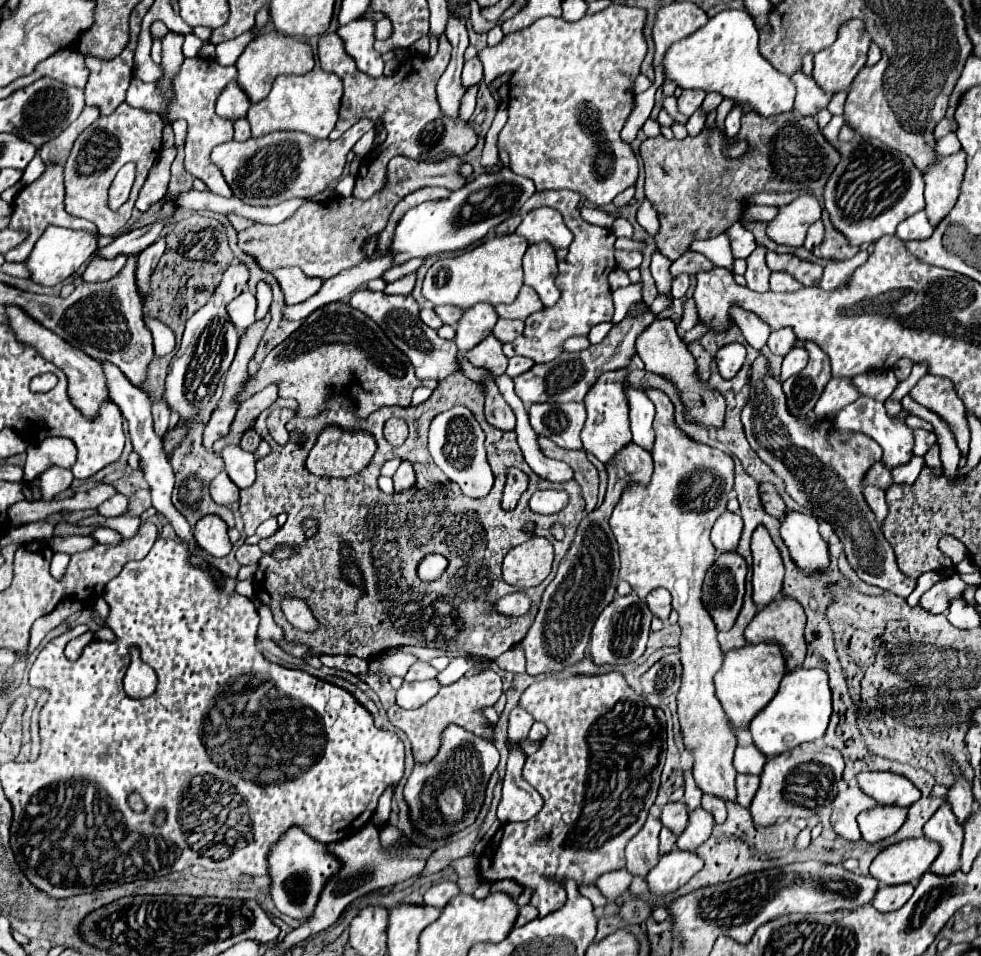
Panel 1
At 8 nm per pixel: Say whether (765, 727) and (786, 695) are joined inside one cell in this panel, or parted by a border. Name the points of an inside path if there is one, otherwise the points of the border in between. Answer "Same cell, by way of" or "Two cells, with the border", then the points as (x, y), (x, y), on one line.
Same cell, by way of (775, 711)

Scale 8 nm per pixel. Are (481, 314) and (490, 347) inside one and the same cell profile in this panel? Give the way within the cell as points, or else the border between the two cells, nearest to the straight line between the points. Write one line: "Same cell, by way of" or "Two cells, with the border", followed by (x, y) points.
Two cells, with the border (465, 354), (469, 352), (471, 348), (477, 346), (477, 344), (483, 342), (483, 340), (485, 340), (487, 336), (492, 335)

